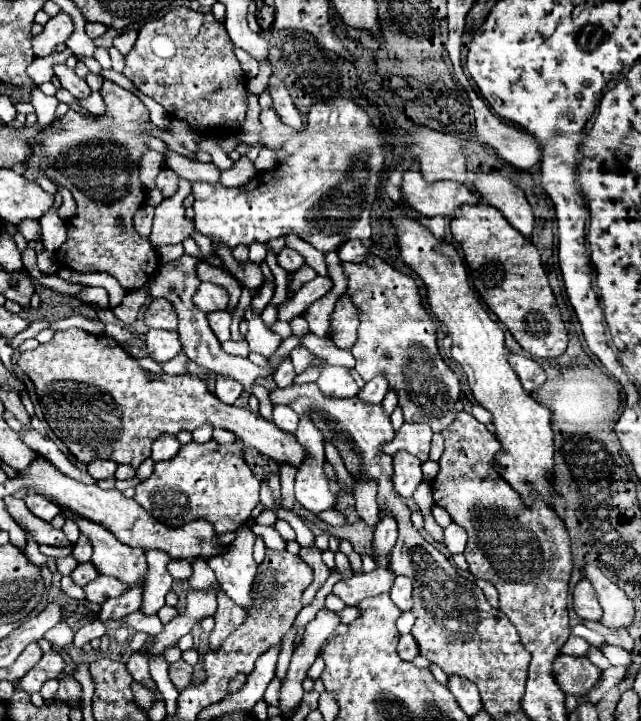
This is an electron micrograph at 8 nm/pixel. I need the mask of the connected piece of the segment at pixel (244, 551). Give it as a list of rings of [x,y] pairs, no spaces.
[[[246,527],[236,529],[236,533],[238,537],[226,547],[226,551],[222,555],[210,557],[206,563],[212,567],[220,589],[248,613],[254,607],[250,591],[258,571],[258,565],[252,559],[254,533]]]

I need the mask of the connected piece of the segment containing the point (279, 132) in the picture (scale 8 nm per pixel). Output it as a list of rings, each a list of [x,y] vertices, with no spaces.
[[[266,109],[260,113],[260,121],[264,125],[264,135],[262,135],[262,143],[270,149],[280,149],[282,143],[292,135],[292,127],[288,127],[286,123],[282,123],[280,115],[276,115],[276,111]]]

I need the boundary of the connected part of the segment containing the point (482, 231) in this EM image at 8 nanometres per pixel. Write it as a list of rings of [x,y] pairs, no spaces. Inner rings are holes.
[[[486,205],[486,219],[452,219],[452,235],[460,243],[466,263],[472,271],[476,291],[488,309],[508,327],[514,339],[532,357],[552,359],[566,351],[568,333],[556,307],[556,297],[550,291],[546,269],[542,267],[538,249],[516,231],[500,211]]]

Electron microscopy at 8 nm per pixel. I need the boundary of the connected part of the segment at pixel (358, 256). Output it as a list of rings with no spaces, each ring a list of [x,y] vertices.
[[[354,239],[354,241],[348,241],[348,243],[344,243],[340,249],[338,249],[338,255],[340,255],[340,259],[346,263],[362,263],[366,257],[368,257],[368,249],[358,241],[358,239]]]

